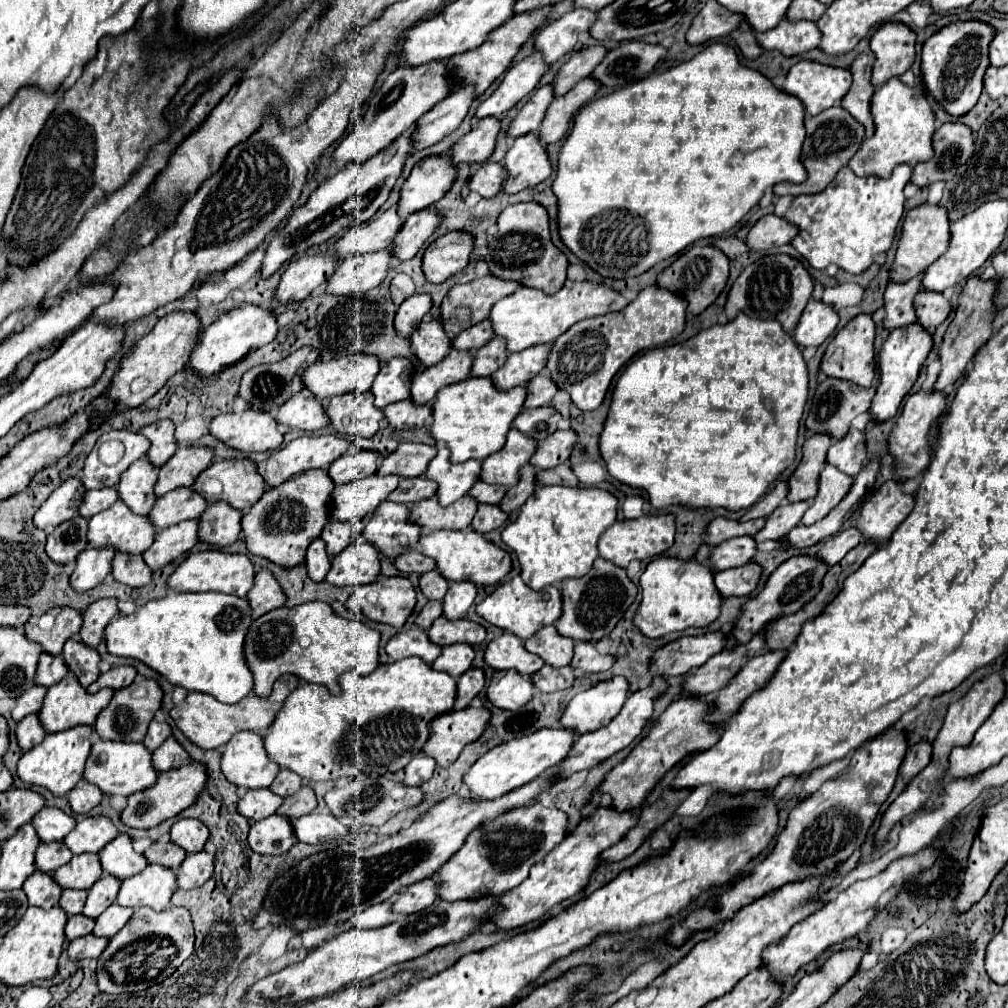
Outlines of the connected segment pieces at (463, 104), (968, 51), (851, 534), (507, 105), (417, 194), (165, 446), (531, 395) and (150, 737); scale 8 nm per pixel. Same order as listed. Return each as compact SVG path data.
M459 87L453 93L449 93L435 109L427 111L423 117L419 117L415 129L413 129L413 151L427 149L441 141L445 135L455 131L463 117L469 111L469 105L473 103L473 89L471 87Z
M957 21L943 27L939 33L929 37L921 53L921 79L935 97L935 101L951 115L961 117L971 111L983 91L983 73L989 67L989 43L995 35L993 27L981 21Z
M855 527L849 529L841 529L837 535L829 537L823 547L817 551L817 559L823 559L825 565L833 567L837 565L849 551L851 547L855 547L857 543L861 543L861 533Z
M533 53L525 57L521 63L511 65L503 73L501 85L491 93L489 99L485 99L477 111L475 117L499 117L505 115L509 109L513 109L525 95L529 95L535 85L539 83L541 75L549 69L549 65L543 63L539 53Z
M443 155L419 161L401 187L397 201L399 217L407 219L411 213L437 203L451 189L455 175L457 169L449 161L445 161Z
M169 419L151 423L151 425L147 425L147 427L137 431L137 433L145 435L149 439L151 447L145 453L145 459L151 461L155 467L165 465L171 459L171 455L177 451L177 443L175 443L173 431L175 431L175 425Z
M537 375L527 383L527 397L523 403L523 409L535 409L547 405L553 395L557 393L557 387L547 375Z
M151 721L149 729L143 737L143 745L153 751L155 747L159 747L167 737L171 737L171 727L165 721Z

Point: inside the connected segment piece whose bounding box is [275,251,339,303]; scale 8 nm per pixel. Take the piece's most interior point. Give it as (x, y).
(304, 275)

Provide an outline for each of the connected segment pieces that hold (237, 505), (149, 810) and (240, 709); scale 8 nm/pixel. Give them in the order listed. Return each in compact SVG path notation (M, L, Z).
M215 461L205 469L195 483L193 491L203 495L207 503L225 501L233 509L247 511L265 493L265 483L257 473L255 463L241 461Z
M189 763L185 767L159 773L159 781L151 789L133 793L127 799L127 807L119 815L121 823L127 827L133 827L133 829L151 829L163 821L179 815L189 805L193 805L193 801L199 797L205 783L207 783L207 771L203 765L197 765L197 763Z
M283 675L275 681L269 697L247 695L243 701L239 701L235 705L219 703L211 695L205 695L205 693L189 693L185 703L175 705L169 711L169 715L175 721L175 725L181 729L181 733L191 743L195 743L199 749L219 749L239 731L255 731L255 733L267 731L271 721L275 719L279 707L283 707L283 701L291 693L291 689L295 689L297 685L299 685L299 679L295 679L295 675Z

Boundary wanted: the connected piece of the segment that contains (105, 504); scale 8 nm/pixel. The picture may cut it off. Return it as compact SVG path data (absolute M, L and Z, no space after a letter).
M107 487L107 489L93 489L93 491L87 491L81 505L79 505L79 515L89 519L105 509L109 509L113 503L117 501L117 493L113 487Z

